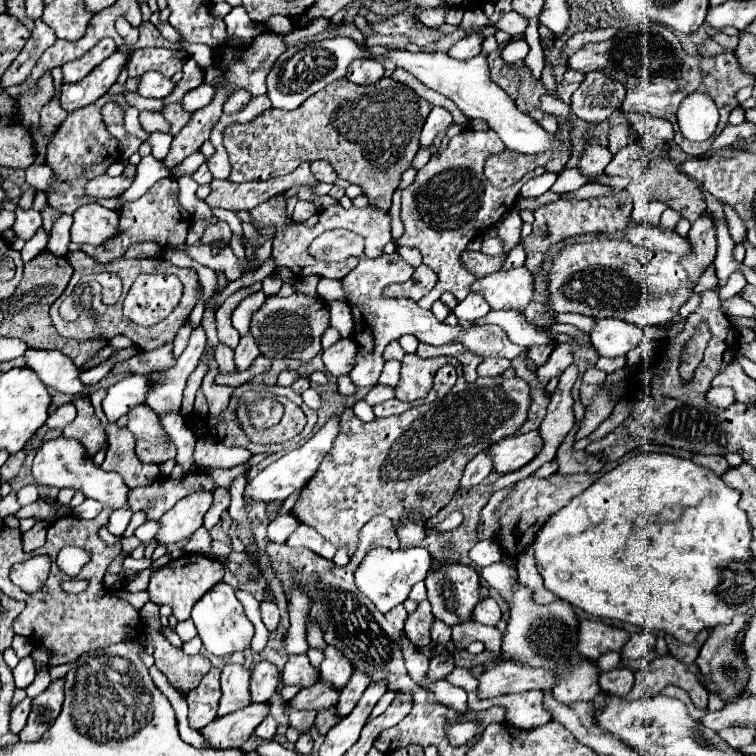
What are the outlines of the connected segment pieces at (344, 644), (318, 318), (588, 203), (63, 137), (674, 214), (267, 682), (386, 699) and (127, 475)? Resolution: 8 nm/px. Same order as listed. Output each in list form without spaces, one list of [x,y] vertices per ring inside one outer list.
[[[375,516],[369,524],[365,524],[365,528],[361,528],[359,548],[345,568],[335,566],[331,560],[325,560],[317,556],[315,552],[309,552],[307,548],[289,548],[287,544],[269,542],[267,554],[271,558],[273,568],[277,570],[277,576],[285,592],[301,584],[301,588],[305,588],[305,592],[309,594],[311,598],[309,620],[317,622],[323,628],[327,644],[339,648],[351,660],[351,664],[355,664],[355,668],[361,668],[361,664],[367,664],[367,672],[371,676],[385,678],[385,682],[389,684],[389,690],[413,694],[413,698],[429,698],[427,692],[421,690],[409,678],[405,662],[403,662],[403,654],[399,648],[399,632],[407,618],[403,604],[391,608],[387,614],[381,614],[373,608],[373,604],[369,604],[369,600],[365,600],[365,596],[361,596],[361,592],[357,590],[353,582],[355,570],[361,566],[363,558],[373,546],[387,546],[391,550],[399,548],[399,540],[393,530],[393,524],[385,516]]]
[[[301,292],[291,294],[289,298],[269,296],[265,304],[253,314],[251,334],[261,348],[261,354],[267,358],[295,358],[309,362],[321,352],[321,336],[329,328],[329,304],[305,296]]]
[[[617,192],[613,196],[597,196],[597,198],[561,198],[557,202],[545,204],[541,208],[535,210],[535,222],[533,222],[533,232],[523,238],[521,242],[525,244],[525,252],[527,252],[527,262],[525,266],[529,270],[537,270],[543,262],[543,254],[547,252],[547,248],[563,238],[569,236],[577,236],[577,234],[587,234],[587,232],[617,232],[623,230],[625,224],[631,218],[631,210],[633,210],[633,202],[629,198],[627,192]]]
[[[91,104],[91,110],[71,112],[47,146],[47,166],[51,166],[57,180],[53,190],[47,192],[47,202],[63,214],[73,214],[81,204],[87,204],[91,198],[85,196],[85,184],[105,174],[107,168],[119,160],[115,146],[117,140],[103,126],[101,110],[97,110],[95,104]]]
[[[668,207],[661,215],[659,227],[673,231],[681,218],[683,217],[679,212]]]
[[[268,661],[257,664],[253,668],[251,682],[249,682],[251,702],[267,702],[277,688],[277,680],[279,680],[279,672],[273,664]]]
[[[387,691],[373,708],[369,720],[372,720],[385,712],[385,710],[389,707],[389,704],[391,704],[393,701],[394,697],[395,694],[393,692]]]
[[[105,388],[89,392],[91,404],[97,412],[97,418],[109,430],[109,448],[107,448],[107,456],[105,456],[105,462],[101,464],[101,468],[115,470],[117,474],[121,474],[129,488],[147,486],[159,478],[159,466],[141,464],[133,454],[135,436],[127,428],[119,428],[117,422],[109,424],[109,420],[105,420],[105,414],[101,410],[101,400],[105,398],[105,392],[107,392]]]

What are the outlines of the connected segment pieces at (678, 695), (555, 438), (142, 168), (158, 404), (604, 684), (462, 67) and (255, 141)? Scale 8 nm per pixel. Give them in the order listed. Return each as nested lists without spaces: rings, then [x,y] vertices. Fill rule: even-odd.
[[[667,686],[661,692],[661,694],[682,701],[686,705],[689,715],[695,719],[701,718],[701,716],[707,712],[707,710],[701,710],[701,712],[697,712],[697,708],[694,706],[687,692],[677,686]]]
[[[571,364],[559,380],[559,386],[555,390],[555,394],[551,396],[551,404],[547,408],[547,416],[539,426],[539,434],[543,438],[543,450],[525,466],[521,466],[515,472],[503,474],[499,476],[499,480],[493,484],[493,492],[513,486],[517,480],[523,480],[525,476],[531,476],[535,470],[539,470],[545,462],[551,462],[555,458],[555,452],[559,448],[559,444],[563,442],[563,438],[567,436],[567,432],[573,428],[575,424],[575,414],[573,414],[573,396],[571,396],[571,388],[577,380],[577,366]]]
[[[152,155],[142,157],[132,186],[122,195],[122,205],[139,199],[158,180],[170,175],[170,170]]]
[[[197,326],[191,332],[189,346],[185,352],[177,358],[175,366],[163,370],[163,372],[151,372],[153,388],[147,392],[145,402],[157,412],[179,412],[181,410],[181,398],[183,398],[183,388],[187,384],[187,378],[191,372],[197,368],[201,352],[205,348],[205,332],[201,326]]]
[[[617,668],[607,674],[601,674],[599,686],[603,692],[609,692],[611,696],[625,696],[633,688],[635,674],[627,668]]]
[[[489,35],[483,41],[479,56],[475,56],[471,60],[455,60],[443,52],[427,54],[427,52],[403,52],[403,50],[391,52],[385,58],[395,62],[397,66],[409,70],[427,88],[451,98],[457,104],[457,108],[465,114],[467,120],[475,120],[475,118],[485,120],[489,124],[489,128],[499,134],[505,148],[521,152],[521,154],[537,154],[537,152],[545,152],[547,148],[559,150],[561,140],[557,140],[555,134],[547,134],[531,116],[517,110],[515,102],[489,78],[487,56],[497,48],[498,43],[495,36]],[[493,86],[497,86],[497,88],[493,88]]]
[[[347,78],[335,80],[293,112],[269,108],[247,124],[229,126],[223,144],[233,164],[231,180],[267,180],[293,172],[301,162],[327,160],[339,178],[361,188],[371,206],[387,212],[401,174],[419,150],[419,130],[427,114],[429,102],[391,78],[369,86],[351,84]]]

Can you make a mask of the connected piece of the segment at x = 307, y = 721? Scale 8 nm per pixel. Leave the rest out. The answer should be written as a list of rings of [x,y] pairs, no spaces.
[[[289,710],[289,722],[299,732],[309,732],[313,728],[313,710]]]

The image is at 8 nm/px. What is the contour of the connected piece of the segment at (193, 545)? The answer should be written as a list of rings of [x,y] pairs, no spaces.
[[[203,526],[187,540],[185,550],[191,552],[191,554],[201,554],[201,556],[207,556],[207,558],[211,558],[211,560],[223,562],[221,556],[213,554],[213,550],[211,550],[211,536],[209,536],[209,532],[207,532]]]

